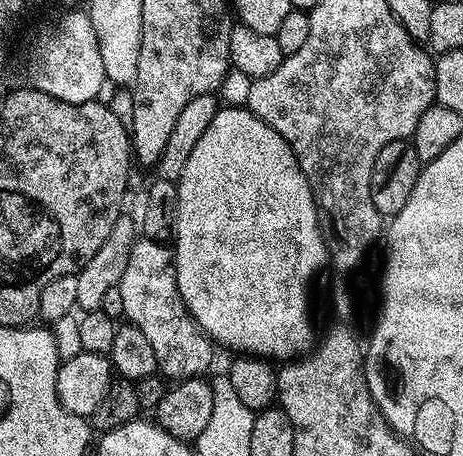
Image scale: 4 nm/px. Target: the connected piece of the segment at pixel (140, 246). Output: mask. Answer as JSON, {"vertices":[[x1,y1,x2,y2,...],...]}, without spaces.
{"vertices":[[158,239,135,240,128,255,128,267,124,267,118,287,124,301,122,317,139,328,152,343,157,372,163,378,179,382,187,377,202,377,205,369,213,363,216,349,182,302,176,283,174,254,162,245,165,244]]}

